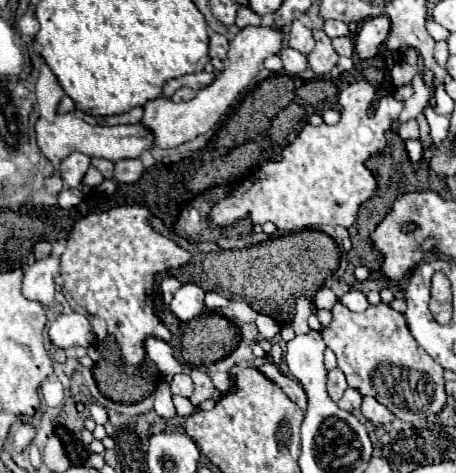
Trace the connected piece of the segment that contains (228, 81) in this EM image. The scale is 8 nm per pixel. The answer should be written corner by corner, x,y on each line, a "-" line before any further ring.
245,26
233,38
231,48
223,60
223,70
215,76
215,80
201,88
197,96
189,102
173,102
169,98
155,98
147,102
147,110
143,116
143,124
155,134
155,146
159,148
175,148
187,140
193,140
207,130
211,130
227,112
229,106
237,100
239,92
243,92
251,80
259,74
259,66
265,58
277,54
283,48
285,30
275,26

